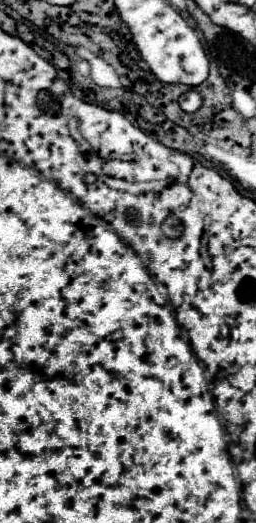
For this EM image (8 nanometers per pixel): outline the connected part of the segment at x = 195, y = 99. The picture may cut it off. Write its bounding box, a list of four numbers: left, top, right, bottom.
[179,91,201,113]

